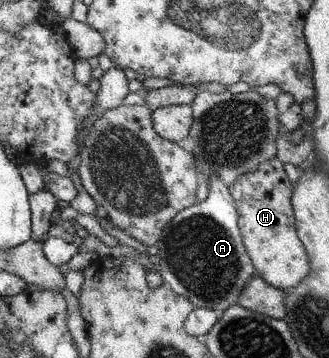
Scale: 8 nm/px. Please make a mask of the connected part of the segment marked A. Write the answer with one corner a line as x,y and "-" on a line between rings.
212,176
208,199
178,212
178,215
174,216
173,223
162,232
161,240
156,244
160,251
158,254
160,261
157,264
163,283
178,296
190,300
190,304
195,308
208,308
218,315
224,314
230,307
236,305
245,288
257,274
257,268
246,249
239,220
240,214
233,194
218,176

